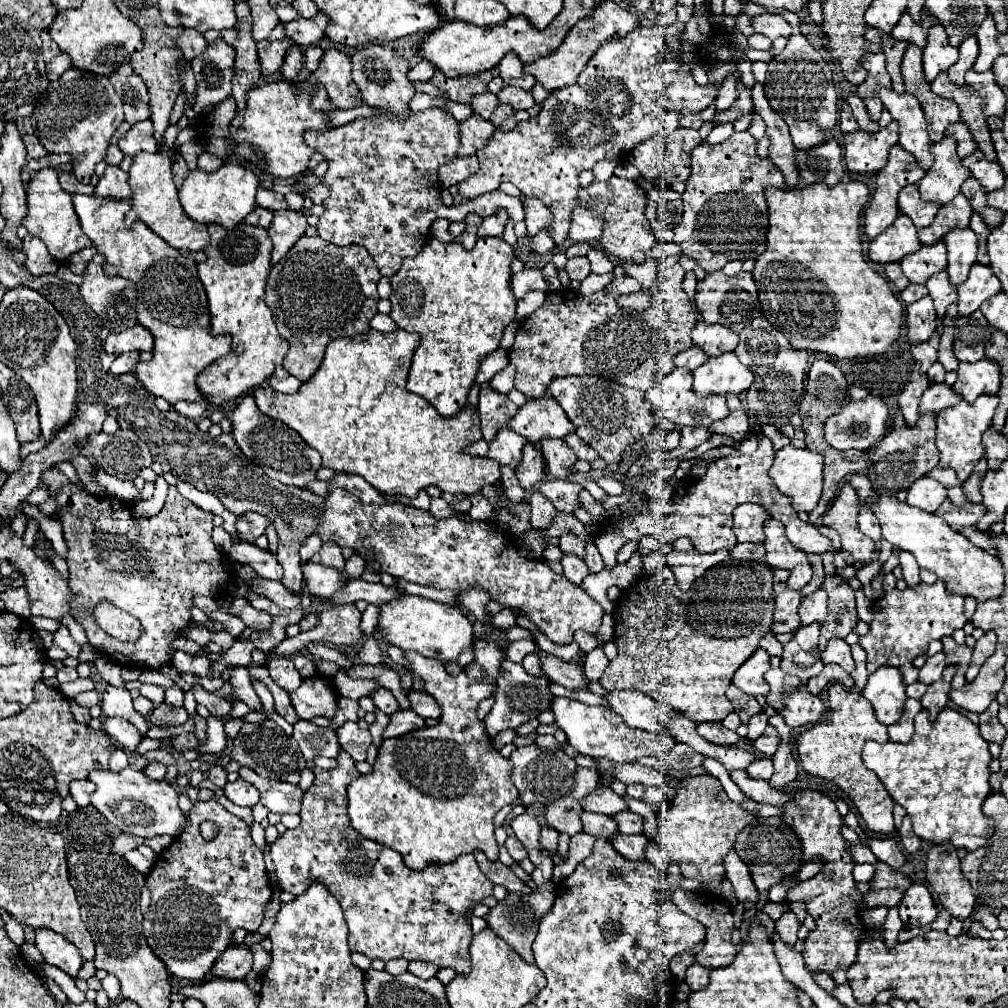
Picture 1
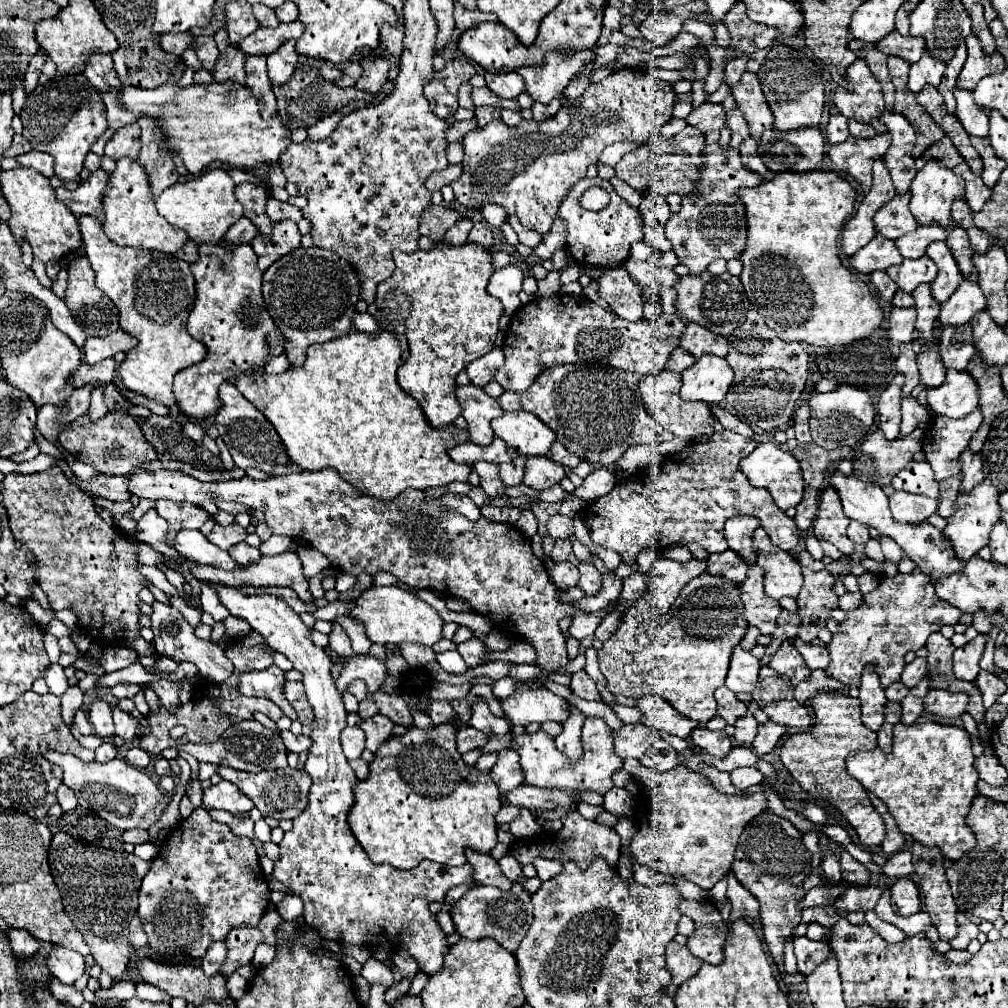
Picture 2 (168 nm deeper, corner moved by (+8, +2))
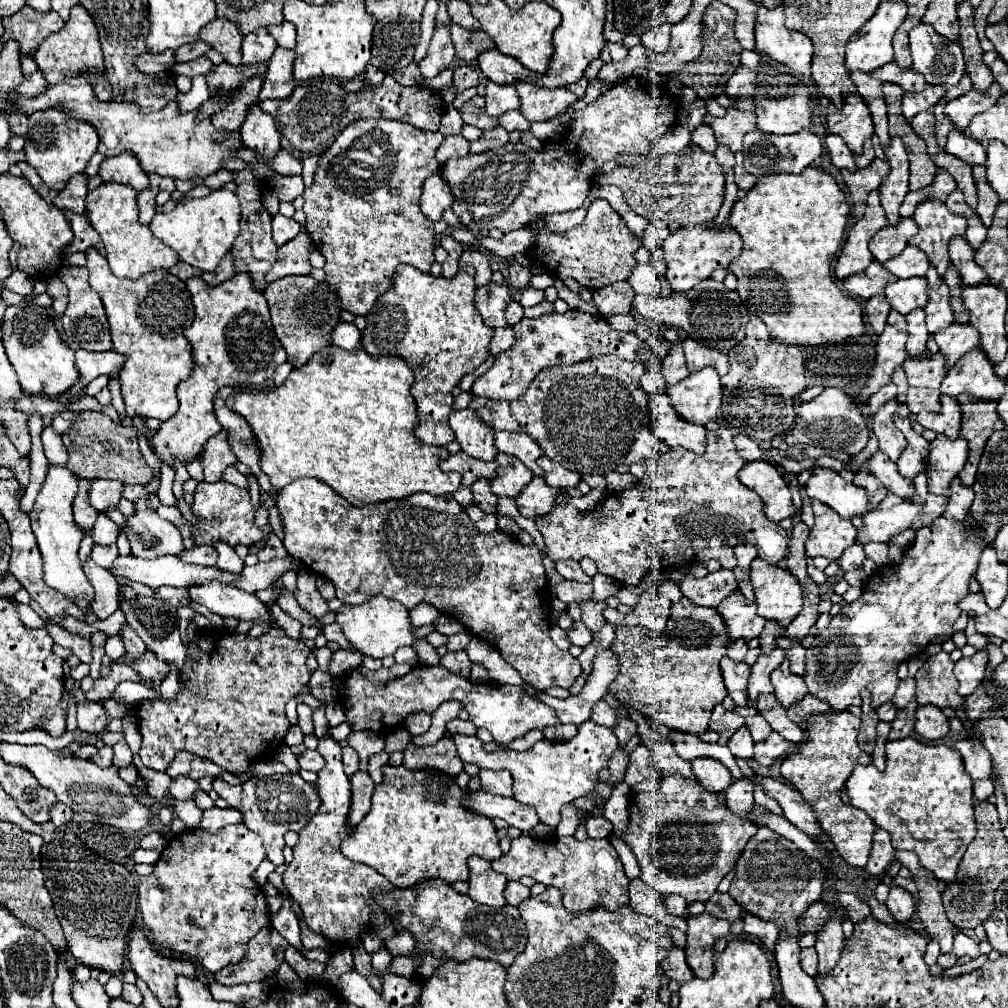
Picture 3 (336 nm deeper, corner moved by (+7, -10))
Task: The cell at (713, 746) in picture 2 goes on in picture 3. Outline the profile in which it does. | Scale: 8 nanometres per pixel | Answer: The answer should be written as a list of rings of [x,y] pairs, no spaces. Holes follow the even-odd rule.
[[[696,758],[692,772],[708,792],[724,792],[732,784],[730,770],[722,762],[716,762],[716,758]]]

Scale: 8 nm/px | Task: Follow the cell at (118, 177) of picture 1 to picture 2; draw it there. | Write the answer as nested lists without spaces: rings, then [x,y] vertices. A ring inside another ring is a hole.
[[[101,168],[91,172],[91,176],[79,184],[77,190],[67,190],[67,188],[57,188],[57,198],[69,206],[69,210],[75,214],[75,218],[89,214],[103,224],[103,210],[101,210],[101,190],[105,190],[105,178],[109,178],[107,172]]]

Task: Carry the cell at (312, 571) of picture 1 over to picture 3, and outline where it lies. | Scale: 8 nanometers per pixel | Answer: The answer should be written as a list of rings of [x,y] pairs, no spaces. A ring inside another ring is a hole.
[[[118,556],[118,560],[114,562],[112,574],[118,576],[126,576],[134,582],[142,582],[148,584],[150,588],[160,588],[160,586],[174,586],[174,588],[190,588],[190,586],[202,586],[206,582],[222,582],[228,586],[234,586],[236,580],[240,580],[240,574],[230,574],[224,570],[218,570],[216,566],[196,566],[196,564],[186,564],[182,562],[178,556],[162,556],[156,560],[142,560],[136,556]]]

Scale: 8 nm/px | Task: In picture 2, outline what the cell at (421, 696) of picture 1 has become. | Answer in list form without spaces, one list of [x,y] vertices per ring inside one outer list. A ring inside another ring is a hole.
[[[439,700],[439,702],[433,702],[427,710],[427,714],[431,716],[431,720],[435,724],[443,724],[443,722],[455,722],[457,720],[457,712],[453,710],[451,702],[447,700]]]

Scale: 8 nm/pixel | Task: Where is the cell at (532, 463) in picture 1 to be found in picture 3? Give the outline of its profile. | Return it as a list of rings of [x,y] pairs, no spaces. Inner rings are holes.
[[[498,454],[496,460],[500,468],[498,476],[492,480],[494,494],[516,498],[530,484],[534,474],[530,474],[530,470],[526,470],[526,466],[518,462],[518,458],[510,458],[510,454]]]

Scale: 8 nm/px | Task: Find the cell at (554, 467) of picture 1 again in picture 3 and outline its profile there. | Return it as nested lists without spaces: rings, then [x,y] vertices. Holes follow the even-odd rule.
[[[534,476],[532,482],[516,496],[518,512],[528,518],[544,516],[554,508],[554,500],[558,498],[558,494],[558,490],[546,486],[546,480],[542,476]]]

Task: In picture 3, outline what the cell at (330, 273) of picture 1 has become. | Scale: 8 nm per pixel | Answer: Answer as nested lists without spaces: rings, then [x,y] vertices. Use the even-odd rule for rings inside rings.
[[[310,274],[280,278],[264,288],[264,298],[270,306],[276,336],[294,368],[304,366],[314,352],[330,344],[330,334],[334,332],[334,326],[340,324],[342,308],[338,306],[338,296],[330,290],[330,286],[326,286],[326,282],[316,282]]]

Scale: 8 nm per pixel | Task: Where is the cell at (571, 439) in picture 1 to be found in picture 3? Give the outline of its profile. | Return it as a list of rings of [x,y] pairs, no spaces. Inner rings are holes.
[[[546,456],[538,458],[538,466],[544,470],[544,478],[546,478],[546,482],[548,482],[550,486],[558,488],[558,490],[568,488],[568,486],[576,488],[578,482],[580,482],[580,474],[570,472],[570,470],[566,470],[566,468],[558,466],[556,462],[552,462],[552,460],[546,458]]]

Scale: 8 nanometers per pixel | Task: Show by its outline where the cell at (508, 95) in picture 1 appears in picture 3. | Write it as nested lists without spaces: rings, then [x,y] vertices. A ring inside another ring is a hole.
[[[474,96],[472,100],[468,100],[462,106],[460,114],[462,114],[462,120],[466,124],[472,124],[472,126],[476,126],[480,130],[490,130],[490,128],[498,126],[498,118],[490,118],[486,114],[486,104],[484,104],[482,96]]]

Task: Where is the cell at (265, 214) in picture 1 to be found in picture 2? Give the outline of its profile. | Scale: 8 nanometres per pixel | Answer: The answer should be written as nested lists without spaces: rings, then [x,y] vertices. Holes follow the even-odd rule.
[[[241,218],[235,222],[235,226],[231,230],[227,230],[225,234],[225,242],[227,244],[241,244],[241,242],[251,242],[253,238],[257,236],[257,228],[247,220],[247,218]]]

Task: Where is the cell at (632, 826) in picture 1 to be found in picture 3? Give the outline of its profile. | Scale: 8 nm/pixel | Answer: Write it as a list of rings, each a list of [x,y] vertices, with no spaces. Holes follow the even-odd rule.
[[[590,816],[586,822],[586,830],[588,830],[590,838],[608,838],[612,832],[612,824],[602,816],[600,818]]]

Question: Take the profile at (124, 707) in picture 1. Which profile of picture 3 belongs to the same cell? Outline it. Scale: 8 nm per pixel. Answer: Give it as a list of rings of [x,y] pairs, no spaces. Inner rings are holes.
[[[120,740],[118,744],[114,744],[114,766],[118,768],[126,768],[132,764],[132,750],[126,746],[124,740]]]

